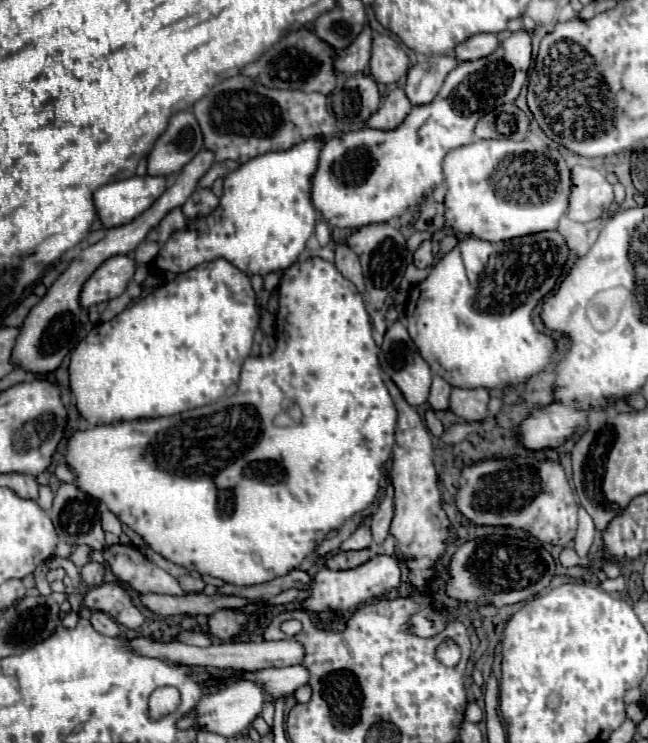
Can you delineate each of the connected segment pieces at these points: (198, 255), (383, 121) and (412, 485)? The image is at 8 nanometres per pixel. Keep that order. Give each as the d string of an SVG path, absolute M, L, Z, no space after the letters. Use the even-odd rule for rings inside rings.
M324 139L302 141L284 153L264 153L240 165L226 177L218 209L198 219L194 229L176 231L152 261L154 269L158 273L184 273L218 257L230 261L248 275L288 269L304 253L306 241L316 227L310 187L322 147Z
M396 87L384 99L380 109L368 119L368 127L374 127L374 129L394 129L394 127L398 127L404 121L404 117L408 115L410 109L412 109L412 103L408 101L404 89Z
M386 377L388 391L394 399L398 411L398 425L396 425L396 445L394 445L394 461L390 467L390 477L394 485L394 519L390 533L396 537L396 547L408 557L410 567L410 581L418 591L426 589L426 581L434 575L434 561L444 555L446 541L450 537L448 531L448 517L442 509L440 489L438 489L438 475L432 463L432 439L424 419L418 411L404 401L400 389Z

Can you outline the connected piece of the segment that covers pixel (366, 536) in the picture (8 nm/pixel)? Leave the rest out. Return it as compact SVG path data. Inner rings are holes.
M362 525L362 527L358 527L358 529L340 545L340 549L342 549L342 551L358 551L358 549L370 547L370 543L372 543L370 527L368 527L368 525Z

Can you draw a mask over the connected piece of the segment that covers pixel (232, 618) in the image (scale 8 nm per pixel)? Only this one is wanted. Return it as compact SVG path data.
M220 609L214 615L210 615L210 631L212 631L212 635L216 635L220 639L232 639L234 635L238 635L238 631L242 629L242 625L246 621L248 621L248 617L238 611Z

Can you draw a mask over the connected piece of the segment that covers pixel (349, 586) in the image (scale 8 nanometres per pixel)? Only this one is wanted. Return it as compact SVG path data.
M376 555L368 559L364 565L358 565L356 569L320 569L314 577L312 585L312 597L306 599L302 605L312 611L352 611L362 601L368 601L372 597L380 597L388 589L394 589L400 585L400 561L394 555Z

